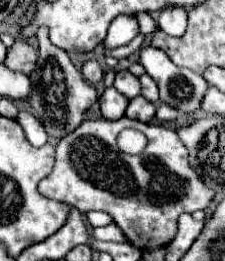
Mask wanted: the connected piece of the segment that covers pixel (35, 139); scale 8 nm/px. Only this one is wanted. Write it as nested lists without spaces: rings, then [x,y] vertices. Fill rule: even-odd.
[[[19,112],[17,120],[21,122],[25,134],[27,134],[27,140],[33,144],[33,146],[45,146],[47,144],[47,134],[45,134],[45,128],[39,126],[37,118],[29,112]]]

